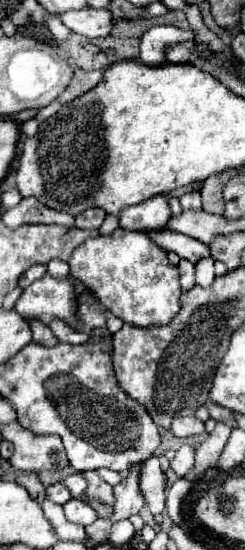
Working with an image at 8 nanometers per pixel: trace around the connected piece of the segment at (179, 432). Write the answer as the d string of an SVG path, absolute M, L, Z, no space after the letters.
M185 416L185 418L175 418L175 422L171 424L171 432L175 436L179 436L179 438L187 438L187 436L203 434L205 432L205 426L195 416Z

